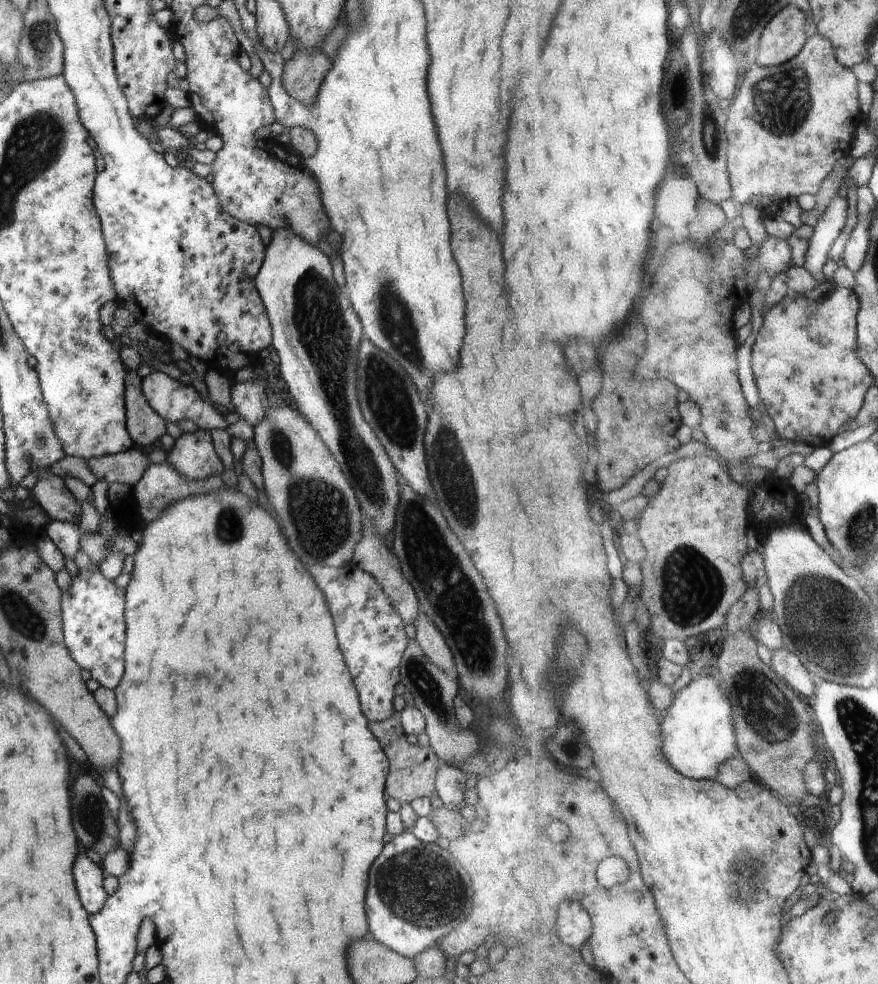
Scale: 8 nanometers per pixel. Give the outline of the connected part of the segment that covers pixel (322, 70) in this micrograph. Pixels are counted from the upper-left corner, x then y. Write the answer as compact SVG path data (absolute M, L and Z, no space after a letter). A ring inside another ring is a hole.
M296 50L284 65L282 86L296 102L312 106L328 72L330 72L330 60L322 52Z

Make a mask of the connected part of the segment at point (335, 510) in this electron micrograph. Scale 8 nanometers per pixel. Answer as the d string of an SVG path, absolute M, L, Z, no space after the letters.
M282 403L280 408L270 407L266 418L254 430L253 440L260 453L264 490L274 506L274 512L278 514L278 522L282 524L294 554L306 566L342 568L350 563L354 548L362 536L362 514L352 485L326 444L298 410L292 410Z

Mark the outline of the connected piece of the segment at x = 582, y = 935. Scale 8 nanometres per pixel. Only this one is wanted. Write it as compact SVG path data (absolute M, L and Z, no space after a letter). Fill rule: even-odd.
M565 900L560 907L558 934L566 944L582 948L592 938L595 924L589 910L576 900Z

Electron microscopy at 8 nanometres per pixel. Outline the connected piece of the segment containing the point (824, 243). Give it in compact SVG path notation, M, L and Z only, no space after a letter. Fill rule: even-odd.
M834 196L826 212L815 228L815 234L810 239L810 246L806 252L804 266L812 272L817 283L828 281L824 266L828 262L830 250L834 242L840 238L848 224L850 204L844 196Z

